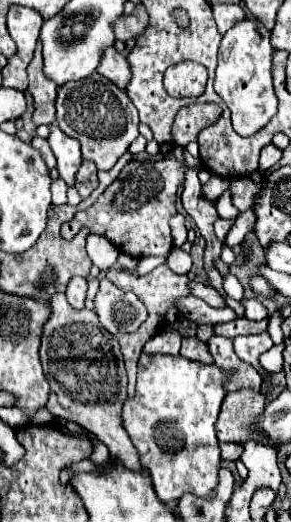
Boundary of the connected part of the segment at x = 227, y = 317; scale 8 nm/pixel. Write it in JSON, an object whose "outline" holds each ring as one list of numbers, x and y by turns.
{"outline":[[184,297,180,299,180,303,176,303,176,309,181,313,183,318,187,318,198,325,204,325,204,323,228,323,232,321,236,315,230,307,210,307,207,303,204,303,202,299,196,299,196,297]]}

